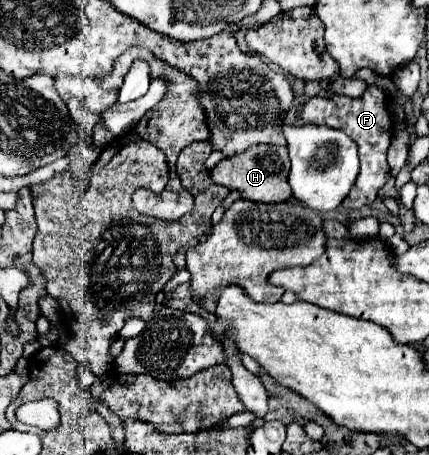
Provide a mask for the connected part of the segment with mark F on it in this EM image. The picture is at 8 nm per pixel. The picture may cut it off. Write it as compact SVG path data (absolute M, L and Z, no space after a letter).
M368 87L364 95L352 99L344 95L332 95L328 99L324 97L312 97L304 103L300 117L306 123L314 125L328 125L332 129L344 131L348 137L352 137L358 145L360 153L360 175L356 185L352 187L350 195L344 199L344 209L362 209L366 205L372 205L376 199L376 193L382 189L382 185L388 179L388 163L386 163L386 151L392 141L392 115L390 115L390 97L378 89L378 87Z

